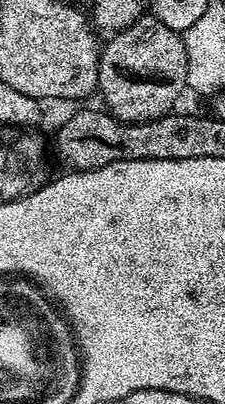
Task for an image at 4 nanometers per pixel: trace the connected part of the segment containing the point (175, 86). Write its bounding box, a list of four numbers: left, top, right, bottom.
[98,18,187,124]

